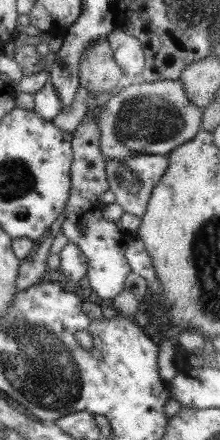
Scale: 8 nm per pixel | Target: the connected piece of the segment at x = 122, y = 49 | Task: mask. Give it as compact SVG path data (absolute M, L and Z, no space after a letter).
M114 28L107 34L107 41L115 64L122 71L122 76L135 77L144 69L142 45L132 35L120 28Z

